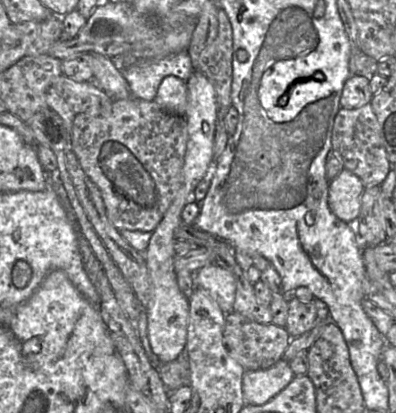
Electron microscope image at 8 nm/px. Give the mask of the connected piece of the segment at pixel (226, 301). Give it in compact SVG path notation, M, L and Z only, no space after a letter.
M211 263L195 273L195 287L204 290L228 314L233 311L236 279L232 271Z

